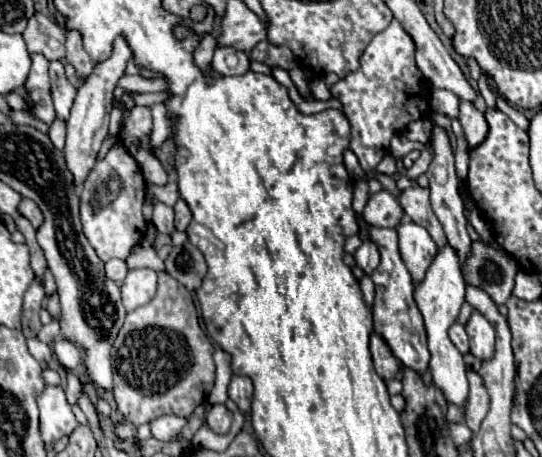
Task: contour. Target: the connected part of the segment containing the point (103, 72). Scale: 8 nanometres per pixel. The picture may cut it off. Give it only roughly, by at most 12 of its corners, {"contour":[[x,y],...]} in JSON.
{"contour":[[132,50],[112,56],[78,88],[64,148],[82,186],[108,134],[112,92]]}

